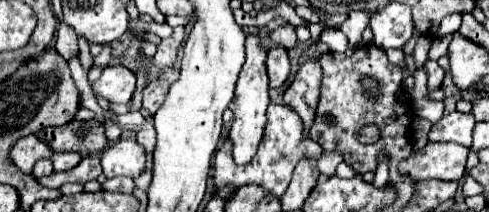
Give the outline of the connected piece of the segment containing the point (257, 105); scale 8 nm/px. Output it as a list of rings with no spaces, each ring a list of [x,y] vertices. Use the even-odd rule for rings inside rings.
[[[249,34],[247,36],[247,60],[245,60],[239,80],[237,80],[235,98],[229,104],[229,108],[235,114],[229,138],[233,140],[233,158],[237,164],[247,164],[253,158],[255,148],[263,136],[265,110],[269,104],[269,76],[267,76],[265,58],[267,58],[267,48],[261,44],[261,38],[257,34]]]

